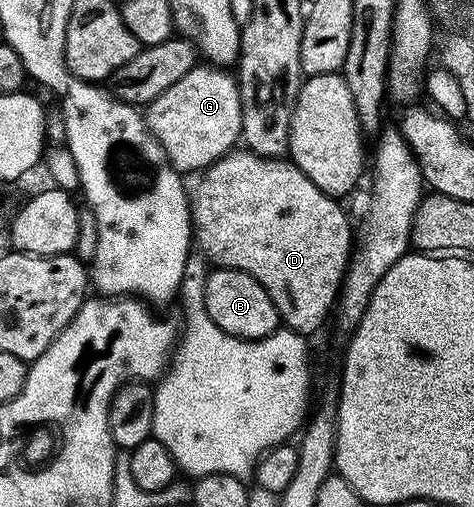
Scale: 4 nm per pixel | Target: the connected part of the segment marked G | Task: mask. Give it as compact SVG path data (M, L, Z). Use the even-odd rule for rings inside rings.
M196 66L180 78L173 86L168 86L160 98L156 98L144 112L144 119L150 128L150 132L160 142L168 162L180 174L186 172L201 173L203 170L216 163L221 156L227 156L239 143L242 135L242 99L238 89L237 79L230 76L225 67L222 66Z

